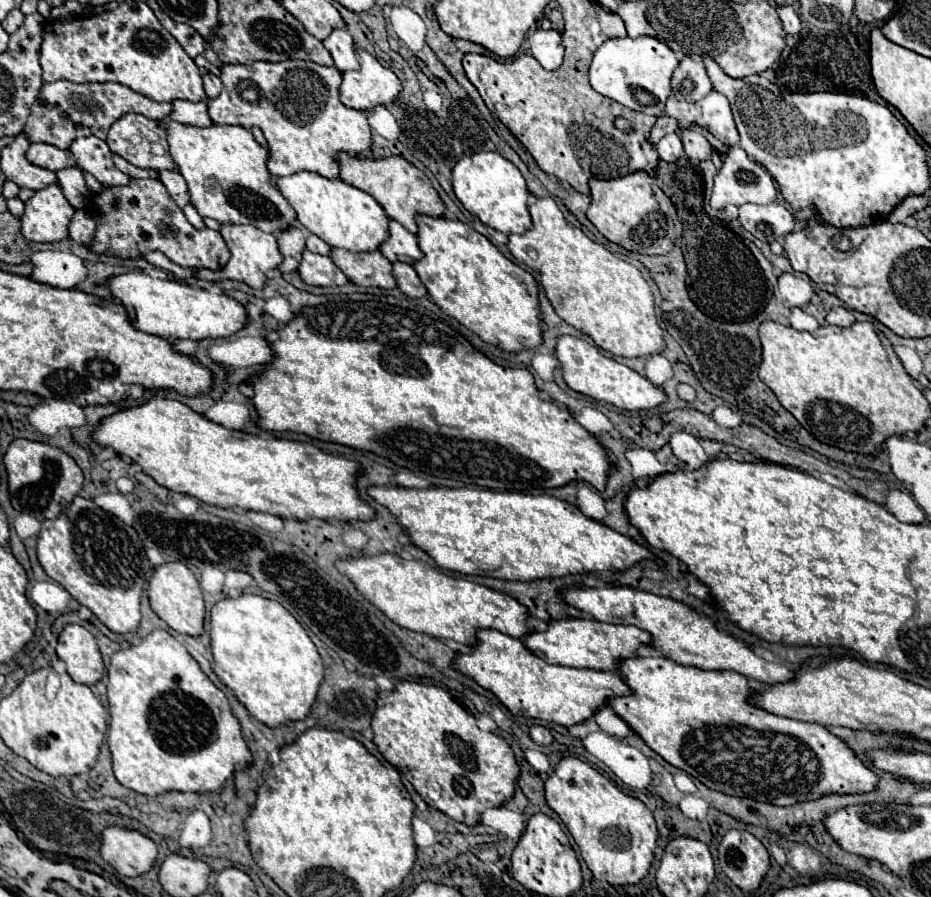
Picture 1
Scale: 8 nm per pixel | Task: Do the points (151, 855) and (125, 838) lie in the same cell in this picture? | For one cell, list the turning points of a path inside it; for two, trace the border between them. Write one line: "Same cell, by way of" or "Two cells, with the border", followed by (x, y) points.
Same cell, by way of (136, 852)

